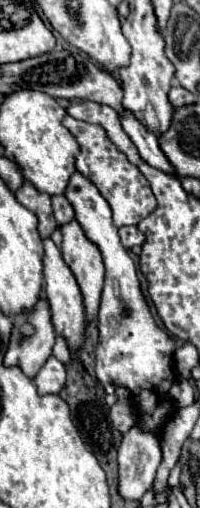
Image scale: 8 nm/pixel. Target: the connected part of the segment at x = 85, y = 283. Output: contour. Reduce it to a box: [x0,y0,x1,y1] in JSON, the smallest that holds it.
[59,217,105,321]

